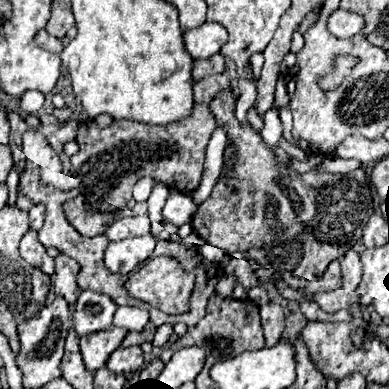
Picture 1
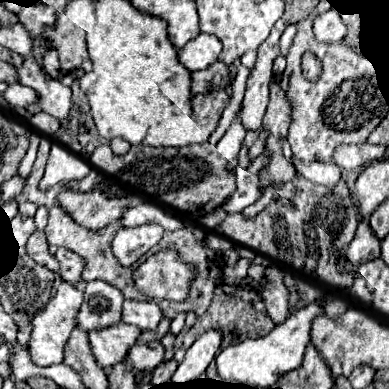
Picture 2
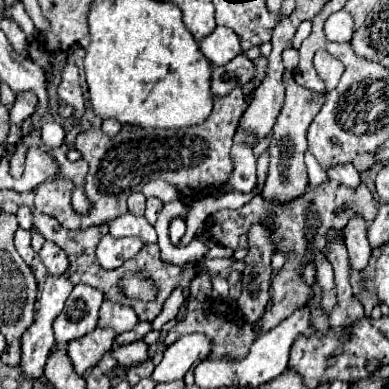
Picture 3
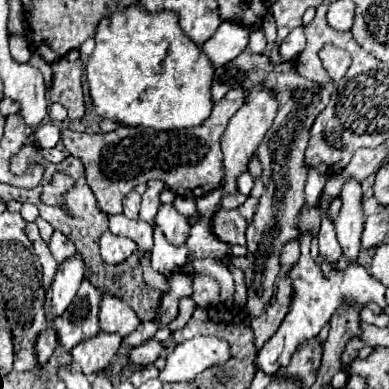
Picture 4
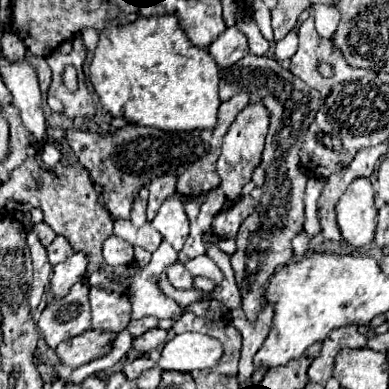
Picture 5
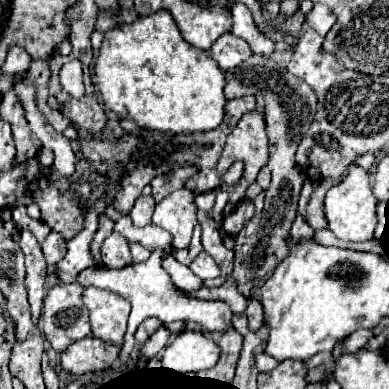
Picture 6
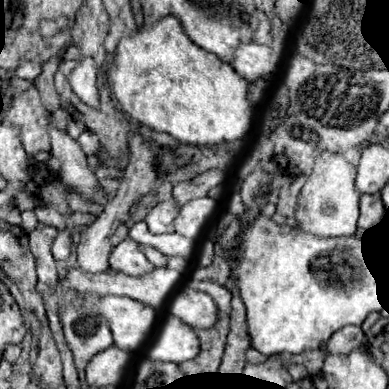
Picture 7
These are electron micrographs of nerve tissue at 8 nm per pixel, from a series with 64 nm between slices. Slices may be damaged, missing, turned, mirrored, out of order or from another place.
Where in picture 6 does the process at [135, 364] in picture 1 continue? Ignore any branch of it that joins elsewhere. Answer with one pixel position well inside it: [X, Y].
[153, 347]

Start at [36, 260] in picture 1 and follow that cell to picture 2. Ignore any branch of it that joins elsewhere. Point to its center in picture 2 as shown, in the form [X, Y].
[38, 250]

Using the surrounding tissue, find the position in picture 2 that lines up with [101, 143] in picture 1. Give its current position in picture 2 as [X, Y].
[117, 168]

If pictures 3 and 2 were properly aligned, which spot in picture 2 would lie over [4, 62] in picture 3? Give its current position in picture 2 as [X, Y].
[10, 89]

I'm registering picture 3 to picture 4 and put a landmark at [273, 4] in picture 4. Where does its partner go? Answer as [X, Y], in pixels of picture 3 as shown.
[268, 13]

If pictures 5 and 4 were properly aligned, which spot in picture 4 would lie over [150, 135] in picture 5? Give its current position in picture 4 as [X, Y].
[147, 136]

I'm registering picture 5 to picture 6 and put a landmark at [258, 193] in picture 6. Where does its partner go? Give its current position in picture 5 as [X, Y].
[254, 194]

